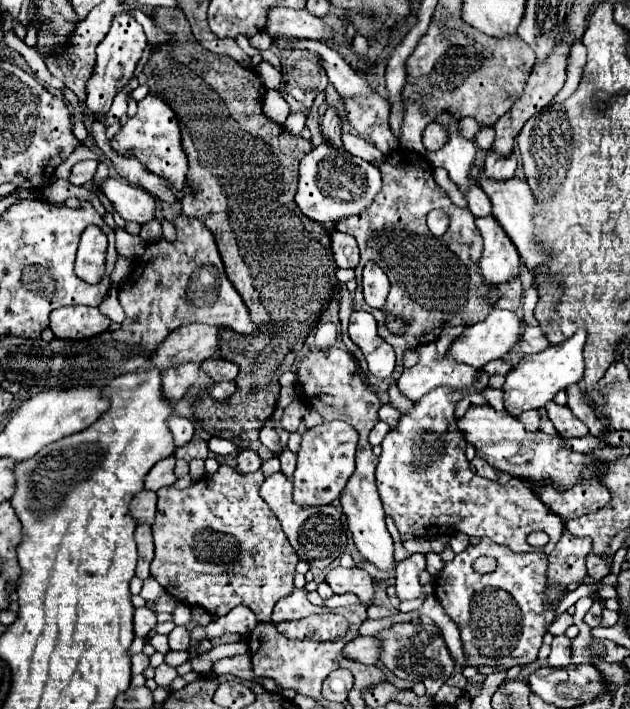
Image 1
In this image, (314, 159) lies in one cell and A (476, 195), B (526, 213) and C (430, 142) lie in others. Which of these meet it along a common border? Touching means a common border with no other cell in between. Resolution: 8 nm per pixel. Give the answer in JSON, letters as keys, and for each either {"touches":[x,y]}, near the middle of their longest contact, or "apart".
{"A":"apart","B":"apart","C":"apart"}

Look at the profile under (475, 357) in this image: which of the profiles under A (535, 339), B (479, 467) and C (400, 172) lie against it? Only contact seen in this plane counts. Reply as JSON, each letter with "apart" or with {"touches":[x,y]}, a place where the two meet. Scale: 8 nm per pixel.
{"A":{"touches":[520,333]},"B":"apart","C":{"touches":[489,314]}}

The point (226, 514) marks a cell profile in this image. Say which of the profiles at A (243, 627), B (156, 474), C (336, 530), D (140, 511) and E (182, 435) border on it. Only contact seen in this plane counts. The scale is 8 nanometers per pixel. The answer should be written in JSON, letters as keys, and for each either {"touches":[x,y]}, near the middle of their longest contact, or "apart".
{"A":{"touches":[235,607]},"B":{"touches":[164,487]},"C":{"touches":[277,519]},"D":{"touches":[156,508]},"E":"apart"}

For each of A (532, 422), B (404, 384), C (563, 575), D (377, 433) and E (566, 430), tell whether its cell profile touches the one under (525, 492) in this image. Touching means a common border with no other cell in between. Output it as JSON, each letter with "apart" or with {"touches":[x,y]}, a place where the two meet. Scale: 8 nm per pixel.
{"A":"apart","B":{"touches":[438,387]},"C":{"touches":[558,541]},"D":{"touches":[385,436]},"E":"apart"}

